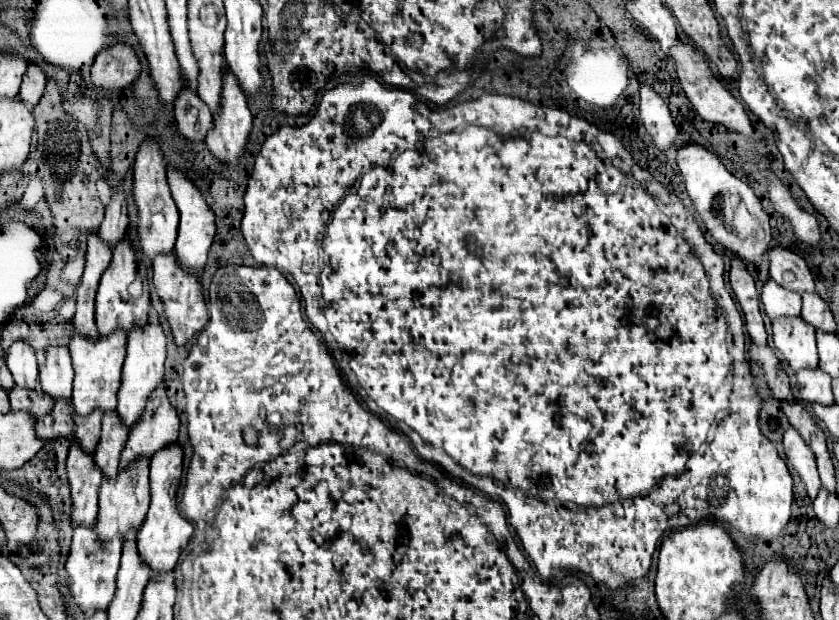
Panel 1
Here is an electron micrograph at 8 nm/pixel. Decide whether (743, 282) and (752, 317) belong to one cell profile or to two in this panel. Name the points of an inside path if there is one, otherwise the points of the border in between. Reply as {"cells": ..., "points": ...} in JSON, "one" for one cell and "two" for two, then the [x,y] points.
{"cells":"one","points":[[744,303]]}

